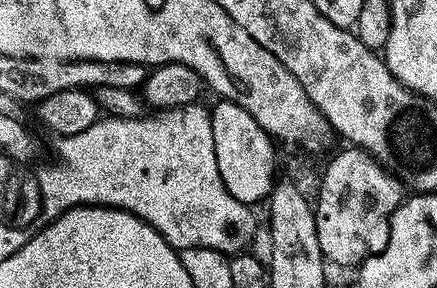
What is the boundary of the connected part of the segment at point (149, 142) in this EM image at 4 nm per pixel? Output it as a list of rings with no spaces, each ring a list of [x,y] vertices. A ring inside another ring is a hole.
[[[197,102],[187,104],[185,108],[169,108],[157,111],[155,114],[143,114],[128,119],[101,118],[96,121],[94,126],[90,126],[90,130],[82,130],[82,134],[59,137],[55,142],[60,161],[57,164],[44,164],[34,172],[42,197],[43,215],[48,218],[61,216],[64,212],[69,212],[71,208],[80,208],[82,205],[88,204],[88,196],[96,196],[96,204],[101,208],[121,208],[142,218],[150,226],[154,226],[154,230],[158,230],[158,234],[162,234],[162,238],[166,238],[166,242],[170,242],[170,246],[177,250],[209,248],[225,254],[236,254],[247,249],[249,247],[247,244],[251,242],[252,235],[256,232],[256,220],[252,217],[253,209],[247,204],[238,202],[238,198],[234,198],[234,194],[230,194],[230,190],[226,190],[226,182],[222,182],[222,174],[218,174],[218,158],[214,158],[212,114],[207,107],[203,108],[202,105],[203,103]]]

